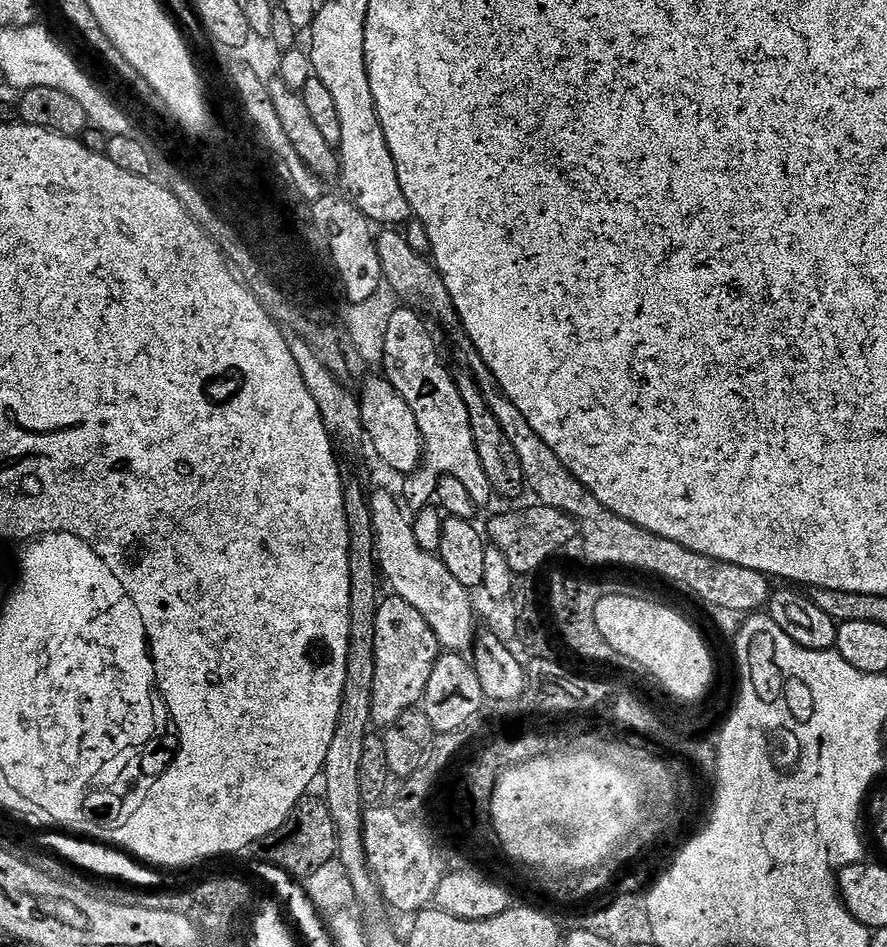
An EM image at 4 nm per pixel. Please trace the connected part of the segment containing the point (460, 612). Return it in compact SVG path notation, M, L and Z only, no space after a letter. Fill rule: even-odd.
M380 488L370 496L372 506L372 525L376 535L376 562L379 571L392 583L391 591L400 596L434 630L441 649L445 653L464 654L473 647L474 615L465 597L465 588L454 574L415 537L413 521L404 517L405 509L401 501L392 497L386 489Z

